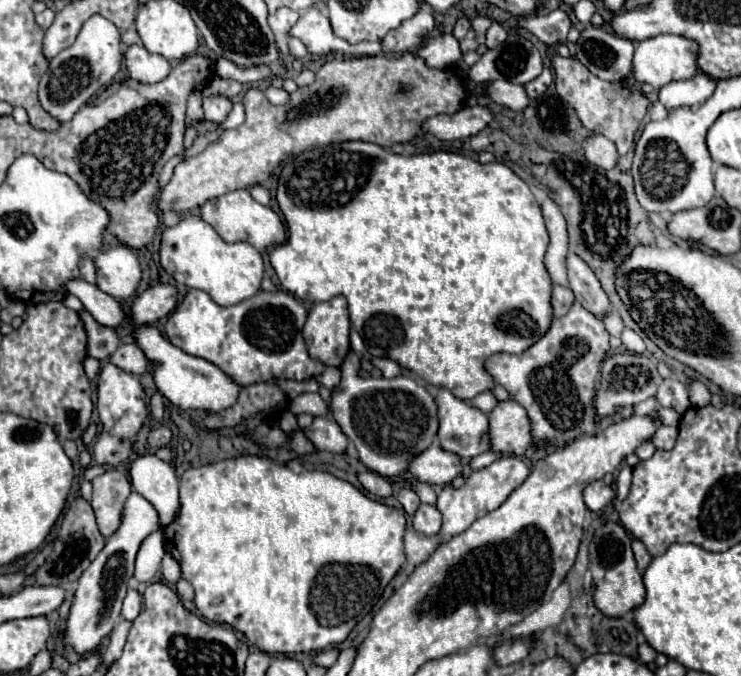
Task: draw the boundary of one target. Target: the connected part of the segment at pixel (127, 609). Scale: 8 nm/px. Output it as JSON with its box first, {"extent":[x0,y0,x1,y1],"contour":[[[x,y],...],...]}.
{"extent":[122,590,142,622],"contour":[[[128,590],[124,606],[122,606],[122,616],[132,622],[140,614],[140,610],[142,610],[142,598],[140,598],[140,594],[136,590]]]}

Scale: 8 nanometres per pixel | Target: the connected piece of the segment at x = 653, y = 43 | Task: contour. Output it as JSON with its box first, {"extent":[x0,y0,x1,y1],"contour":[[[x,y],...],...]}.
{"extent":[634,34,698,88],"contour":[[[664,34],[660,38],[644,40],[636,46],[634,76],[638,82],[646,82],[646,84],[652,84],[654,88],[662,88],[668,82],[692,78],[696,72],[698,72],[698,46],[696,46],[696,42],[692,42],[684,36]]]}

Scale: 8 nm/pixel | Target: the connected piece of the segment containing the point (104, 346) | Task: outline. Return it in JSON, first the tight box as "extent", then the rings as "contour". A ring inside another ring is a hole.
{"extent":[81,310,118,360],"contour":[[[84,310],[84,318],[81,320],[88,332],[88,354],[98,360],[108,358],[118,348],[116,330],[104,324],[98,324],[88,310]]]}

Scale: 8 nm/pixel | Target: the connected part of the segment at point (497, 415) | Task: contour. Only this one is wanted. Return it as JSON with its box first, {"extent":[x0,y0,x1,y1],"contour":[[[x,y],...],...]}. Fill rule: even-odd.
{"extent":[488,402,532,456],"contour":[[[498,402],[488,414],[490,424],[490,452],[522,456],[532,442],[530,422],[526,410],[514,402]]]}

